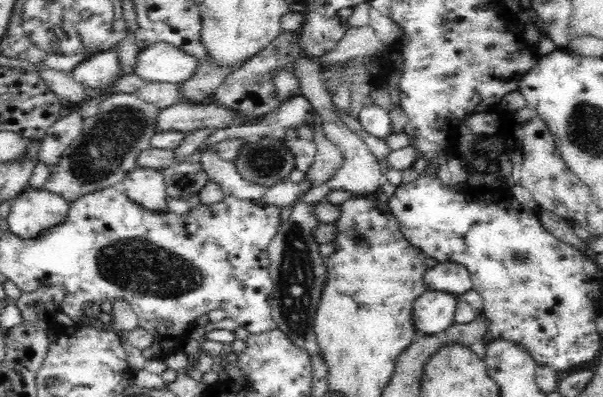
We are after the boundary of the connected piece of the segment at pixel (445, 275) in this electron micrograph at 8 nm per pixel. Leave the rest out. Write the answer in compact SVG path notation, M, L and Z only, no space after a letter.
M451 261L438 262L428 268L423 277L429 291L445 291L464 297L474 289L471 272L465 266Z

